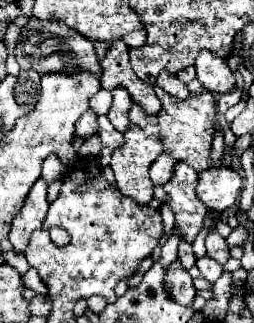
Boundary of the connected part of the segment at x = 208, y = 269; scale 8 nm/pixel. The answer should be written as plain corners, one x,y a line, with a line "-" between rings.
211,257
199,259
199,261
197,261
197,267
199,267
199,271
201,271
201,277
207,279
209,283
215,283
215,281
221,277
221,273
223,273
223,267
221,267
217,261
211,261

